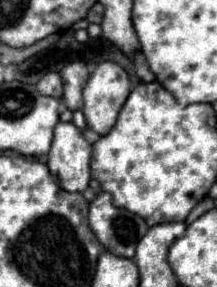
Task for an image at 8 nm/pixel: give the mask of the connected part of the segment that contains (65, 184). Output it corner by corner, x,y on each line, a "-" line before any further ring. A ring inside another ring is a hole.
57,123
47,167
65,191
85,191
91,179
91,145
73,123

